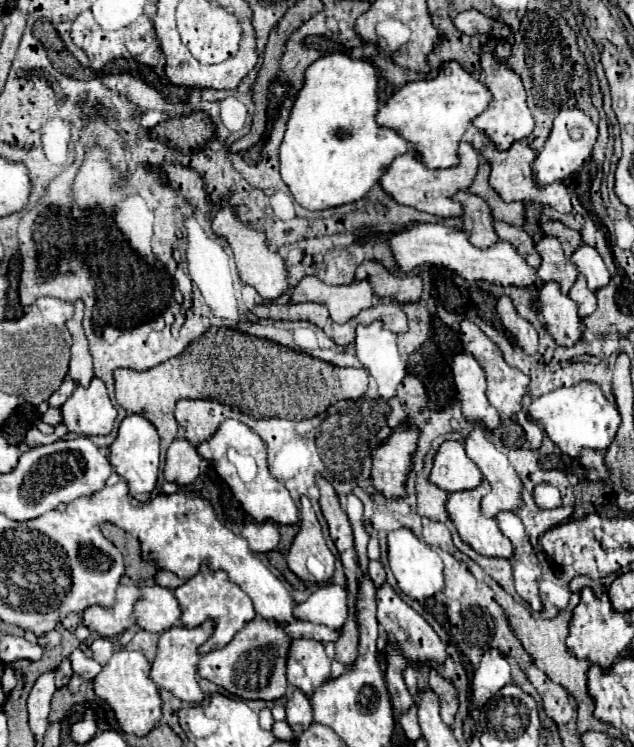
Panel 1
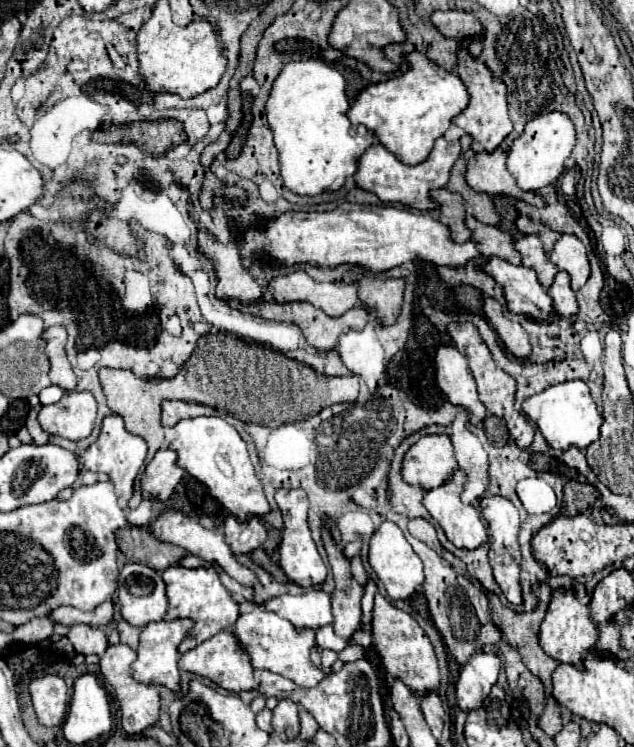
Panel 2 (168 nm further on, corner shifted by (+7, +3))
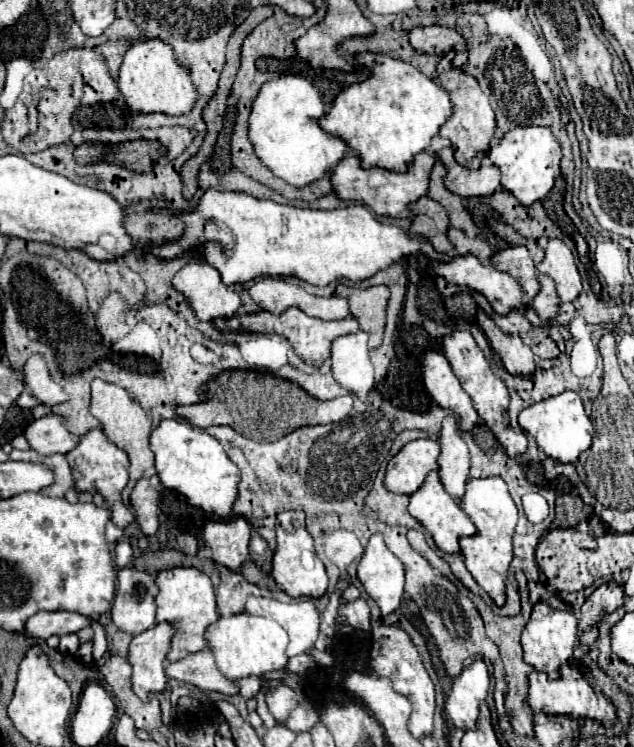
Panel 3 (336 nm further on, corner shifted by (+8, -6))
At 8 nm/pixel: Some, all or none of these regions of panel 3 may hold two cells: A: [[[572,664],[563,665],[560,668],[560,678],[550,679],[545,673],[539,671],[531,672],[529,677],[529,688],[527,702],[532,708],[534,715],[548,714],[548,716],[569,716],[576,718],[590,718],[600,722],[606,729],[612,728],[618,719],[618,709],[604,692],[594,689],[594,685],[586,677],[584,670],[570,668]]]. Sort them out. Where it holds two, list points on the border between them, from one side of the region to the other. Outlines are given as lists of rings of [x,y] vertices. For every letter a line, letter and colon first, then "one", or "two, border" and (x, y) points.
A: one

